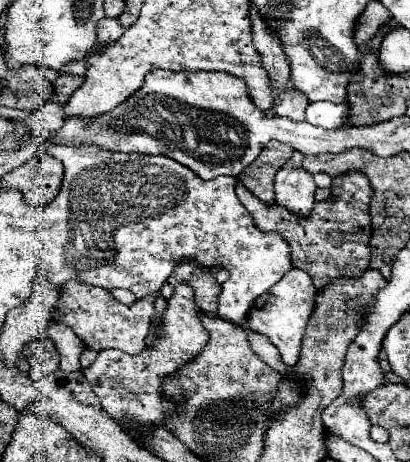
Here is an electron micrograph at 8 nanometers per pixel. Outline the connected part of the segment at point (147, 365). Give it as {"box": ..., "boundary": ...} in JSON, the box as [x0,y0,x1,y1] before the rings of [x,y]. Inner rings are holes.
{"box":[81,283,209,431],"boundary":[[[179,283],[171,299],[167,301],[165,313],[161,315],[157,339],[143,353],[145,359],[137,359],[137,355],[131,357],[117,349],[105,349],[97,355],[91,367],[81,369],[93,393],[99,397],[99,407],[103,407],[103,411],[109,413],[111,419],[115,419],[119,425],[127,425],[129,421],[133,421],[137,427],[163,427],[171,431],[167,415],[175,411],[175,403],[165,397],[161,385],[165,377],[175,375],[177,369],[193,361],[195,355],[199,355],[201,349],[207,345],[209,333],[203,327],[199,311],[201,309],[195,303],[193,289],[187,283]]]}

